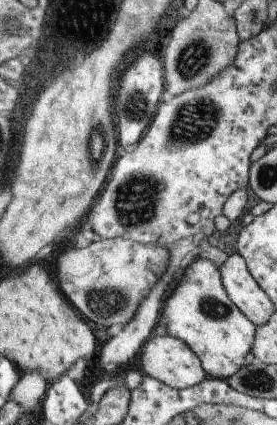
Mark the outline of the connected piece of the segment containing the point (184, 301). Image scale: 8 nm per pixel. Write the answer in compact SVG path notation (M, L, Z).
M197 257L181 275L173 293L161 307L161 321L169 337L181 339L201 361L203 371L211 379L227 381L243 367L243 359L251 353L255 325L233 305L221 283L219 267L209 259Z

